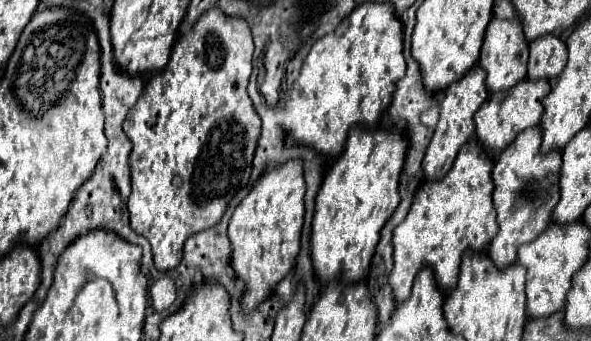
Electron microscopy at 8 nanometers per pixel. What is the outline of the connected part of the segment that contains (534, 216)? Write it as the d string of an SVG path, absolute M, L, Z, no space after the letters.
M531 127L521 131L501 153L493 167L493 203L497 211L499 231L489 243L489 257L495 265L513 265L517 259L517 249L533 241L545 231L551 221L551 213L559 201L559 169L561 169L561 151L553 149L551 153L541 153L541 135L543 129Z

